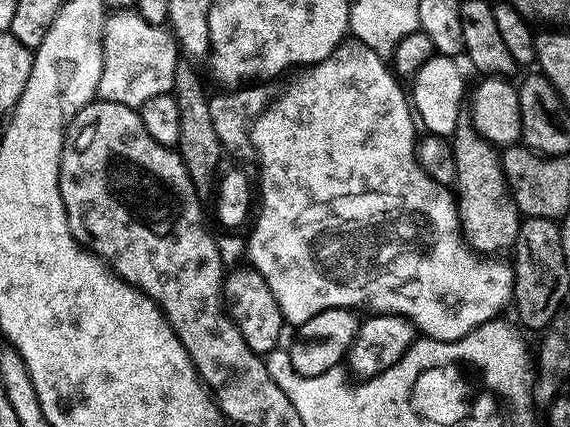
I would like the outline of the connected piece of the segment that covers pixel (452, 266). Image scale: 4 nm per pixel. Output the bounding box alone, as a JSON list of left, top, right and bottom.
[247,38,513,340]

